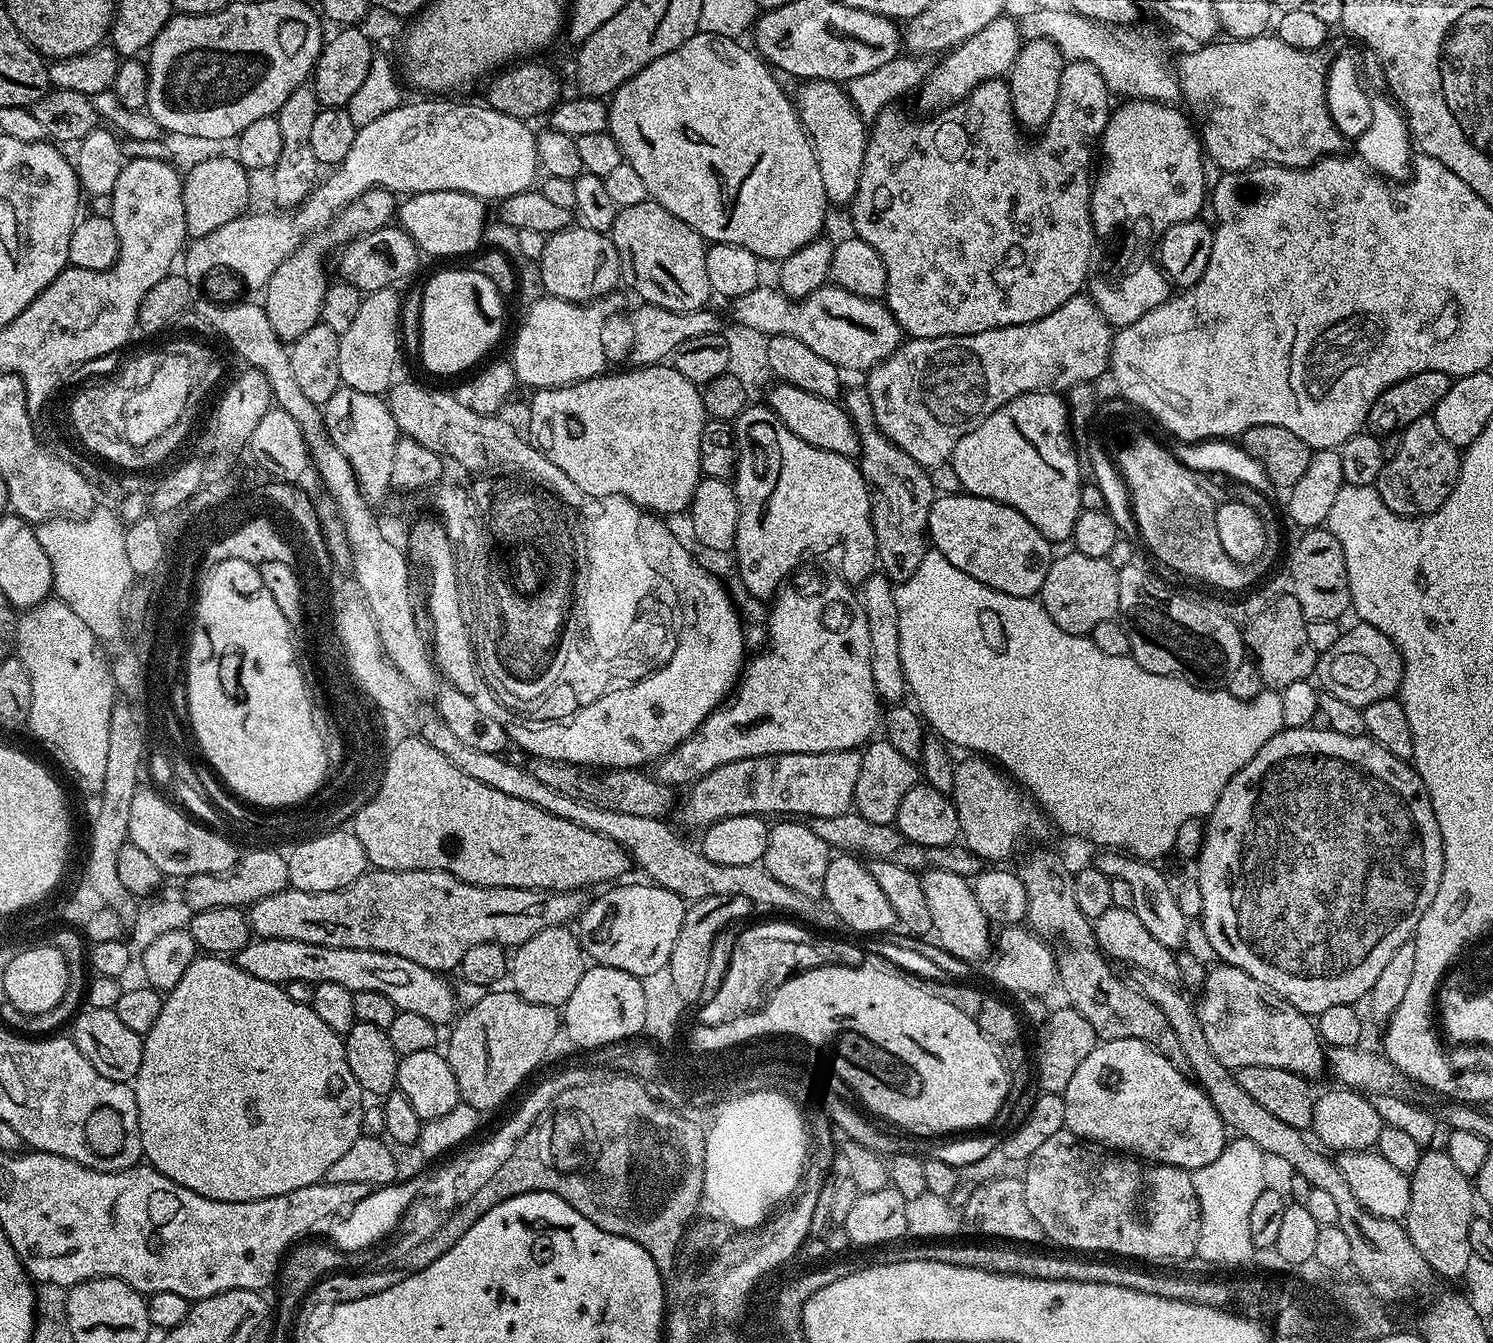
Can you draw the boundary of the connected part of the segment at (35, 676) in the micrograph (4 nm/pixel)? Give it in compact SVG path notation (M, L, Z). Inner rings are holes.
M58 598L43 600L30 609L21 611L15 626L14 652L30 674L30 714L26 721L40 740L60 751L60 756L72 767L74 775L86 791L99 794L102 778L106 778L106 757L110 746L110 714L118 702L116 683L112 681L112 665L104 657L105 649L96 639L94 630Z

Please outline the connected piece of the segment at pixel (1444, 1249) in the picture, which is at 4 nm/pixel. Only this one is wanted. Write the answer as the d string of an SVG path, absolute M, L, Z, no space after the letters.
M1447 1150L1421 1151L1418 1170L1410 1174L1410 1210L1403 1218L1410 1242L1426 1258L1429 1269L1440 1276L1463 1277L1466 1264L1472 1256L1470 1246L1470 1222L1474 1218L1474 1184L1462 1170L1454 1167Z

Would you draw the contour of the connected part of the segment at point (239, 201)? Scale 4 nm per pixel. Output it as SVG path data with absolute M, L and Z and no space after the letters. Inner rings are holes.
M236 158L207 159L183 173L180 201L189 237L211 234L218 226L226 226L226 222L234 222L234 218L249 211L248 195L252 192L252 184L248 176L249 169Z

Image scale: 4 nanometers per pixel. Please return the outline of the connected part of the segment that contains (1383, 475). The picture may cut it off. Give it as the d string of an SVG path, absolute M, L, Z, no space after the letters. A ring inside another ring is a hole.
M1431 416L1410 422L1402 433L1402 446L1398 454L1385 460L1384 469L1378 474L1375 487L1386 506L1399 516L1428 516L1450 498L1460 477L1461 453L1450 442L1446 442Z

